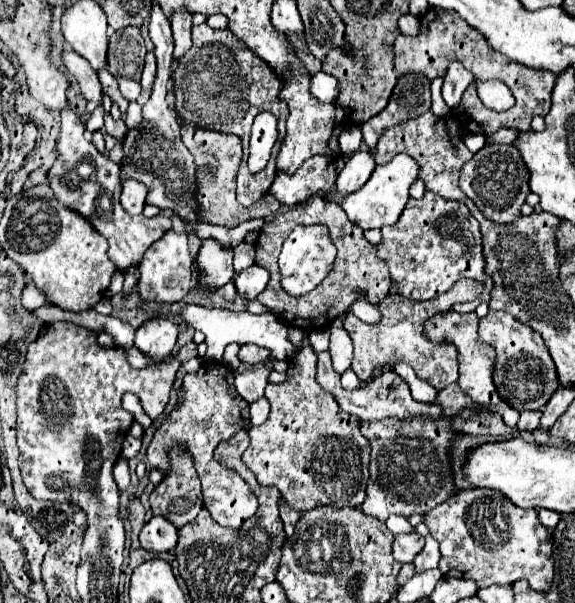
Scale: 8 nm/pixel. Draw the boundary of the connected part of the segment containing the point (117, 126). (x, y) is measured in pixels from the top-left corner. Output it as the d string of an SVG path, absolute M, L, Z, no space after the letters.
M106 114L106 122L104 122L104 132L114 136L120 144L124 142L124 132L128 132L124 120L114 120L110 114Z

